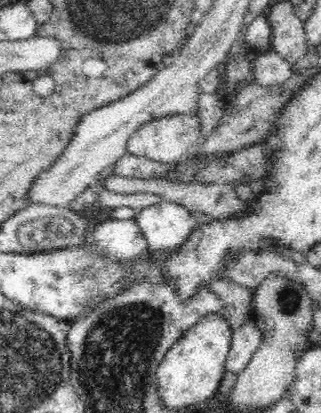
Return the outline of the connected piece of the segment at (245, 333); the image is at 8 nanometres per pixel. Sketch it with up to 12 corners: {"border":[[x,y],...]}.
{"border":[[259,322],[233,330],[225,372],[238,375],[261,345]]}

